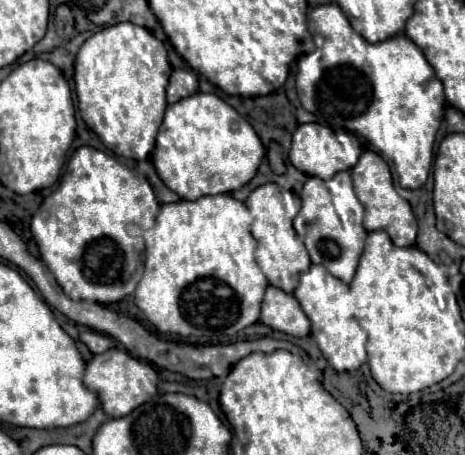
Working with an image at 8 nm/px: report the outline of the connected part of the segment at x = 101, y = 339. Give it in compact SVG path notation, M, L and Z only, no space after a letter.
M84 330L84 332L80 334L80 338L82 338L82 342L90 348L92 354L102 354L102 352L106 352L106 350L110 350L110 348L114 346L112 338L104 336L104 334L100 334L100 332L92 332L92 330Z

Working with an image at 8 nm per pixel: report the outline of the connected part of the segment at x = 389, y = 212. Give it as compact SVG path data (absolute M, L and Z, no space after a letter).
M372 150L362 152L358 164L350 170L350 174L352 174L352 180L354 180L354 192L360 200L360 204L364 206L364 228L368 232L372 232L372 230L388 232L396 246L414 246L416 232L418 232L416 218L412 214L410 204L404 198L400 198L398 192L394 190L390 168L382 160L382 156L378 156Z

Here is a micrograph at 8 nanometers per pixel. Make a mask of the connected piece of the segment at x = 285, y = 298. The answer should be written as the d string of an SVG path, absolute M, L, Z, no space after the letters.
M268 286L264 294L260 322L290 336L308 336L310 332L310 320L302 312L298 300L276 286Z

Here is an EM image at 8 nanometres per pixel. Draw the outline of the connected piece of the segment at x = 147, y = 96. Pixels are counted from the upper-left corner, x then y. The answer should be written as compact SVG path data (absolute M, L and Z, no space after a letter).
M132 22L102 28L78 50L74 84L82 120L100 136L114 154L146 160L166 110L166 86L172 67L164 44L150 30Z

